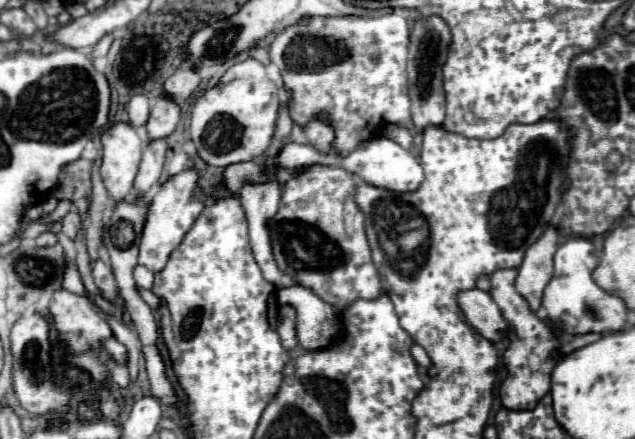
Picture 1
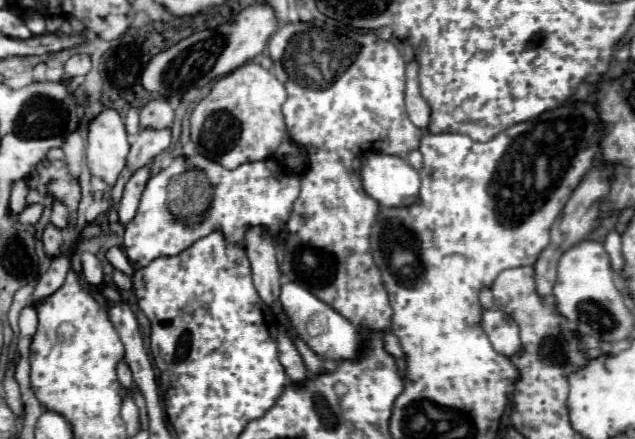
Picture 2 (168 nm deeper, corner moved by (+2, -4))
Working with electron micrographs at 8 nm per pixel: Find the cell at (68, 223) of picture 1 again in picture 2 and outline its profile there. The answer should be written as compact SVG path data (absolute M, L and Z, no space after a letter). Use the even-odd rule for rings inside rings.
M54 201L54 207L52 207L52 223L54 223L58 229L68 227L68 209L66 209L66 205L62 205L60 201Z

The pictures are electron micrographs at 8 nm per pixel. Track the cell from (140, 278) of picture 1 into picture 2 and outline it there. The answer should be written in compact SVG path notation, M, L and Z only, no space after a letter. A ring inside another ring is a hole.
M112 247L112 249L106 253L106 259L108 259L108 261L110 261L118 271L126 273L128 277L132 277L132 275L136 273L136 267L128 261L128 257L124 255L124 251L118 249L118 247Z

